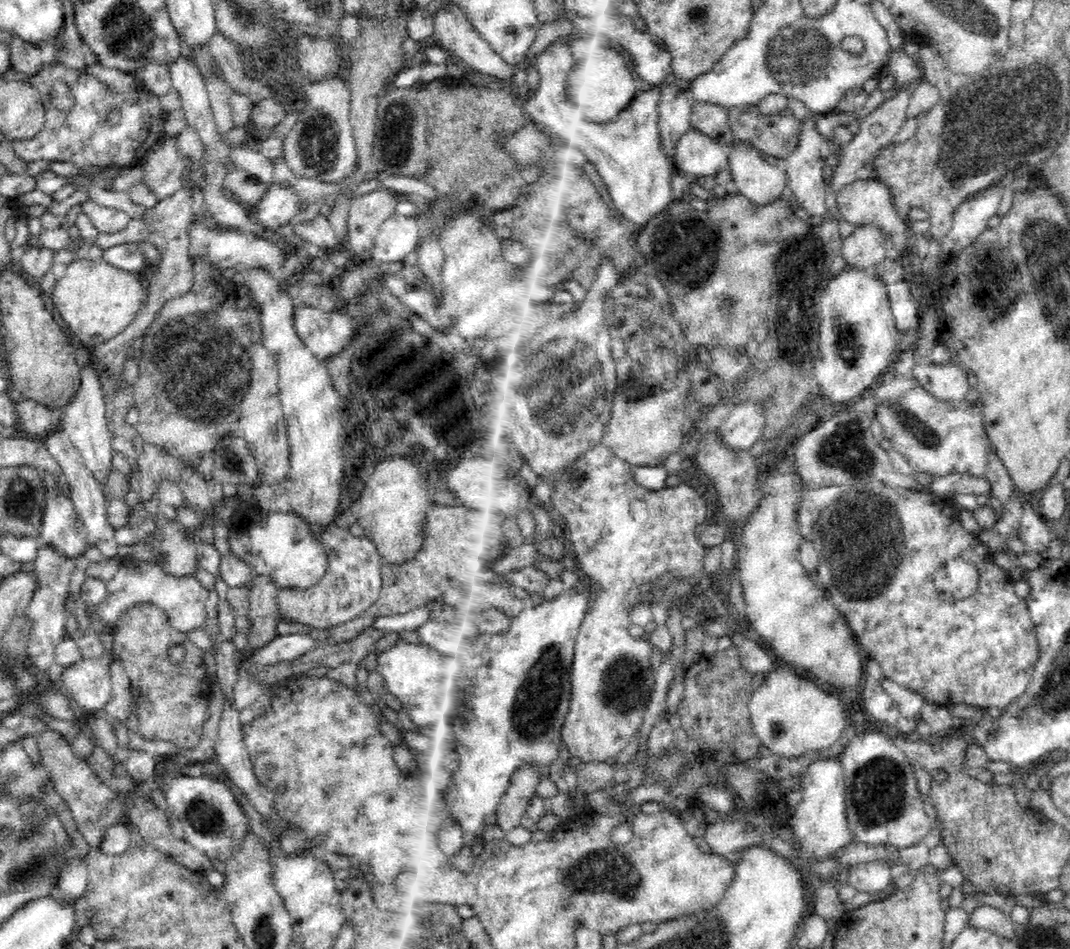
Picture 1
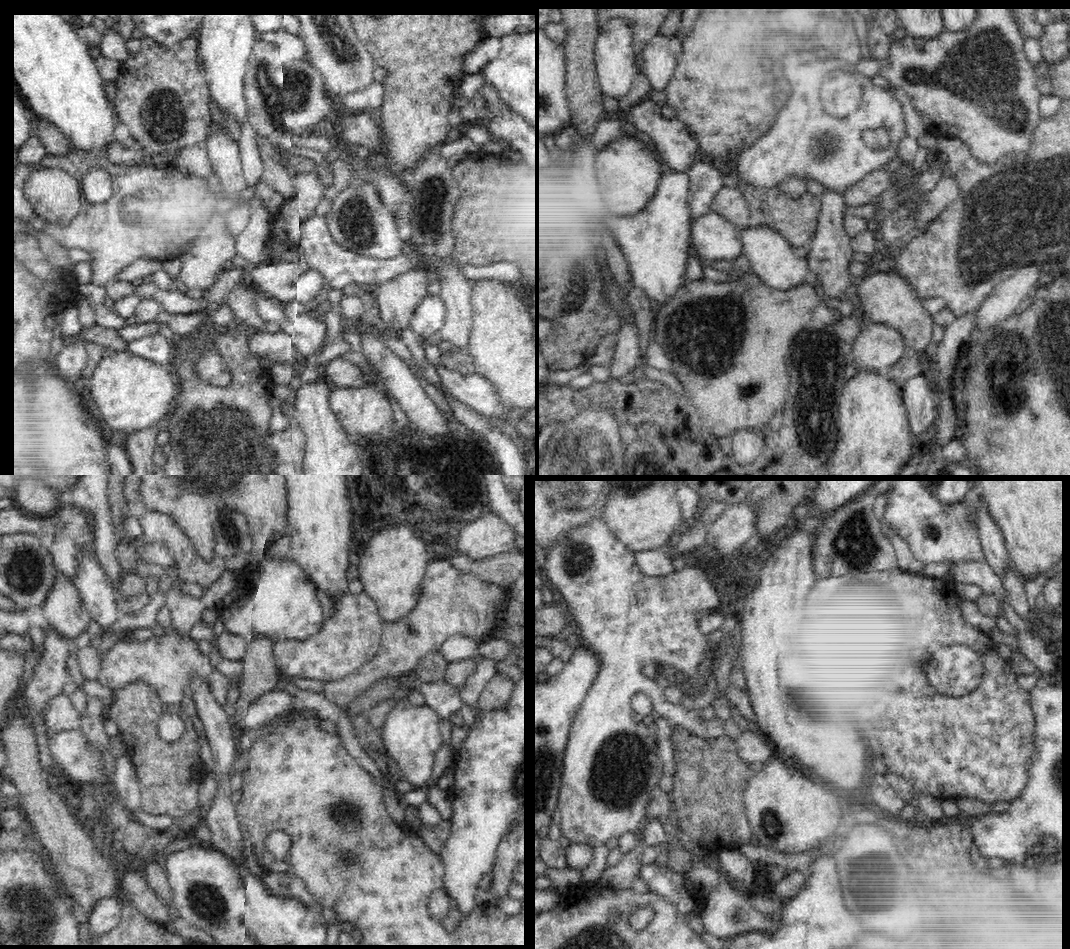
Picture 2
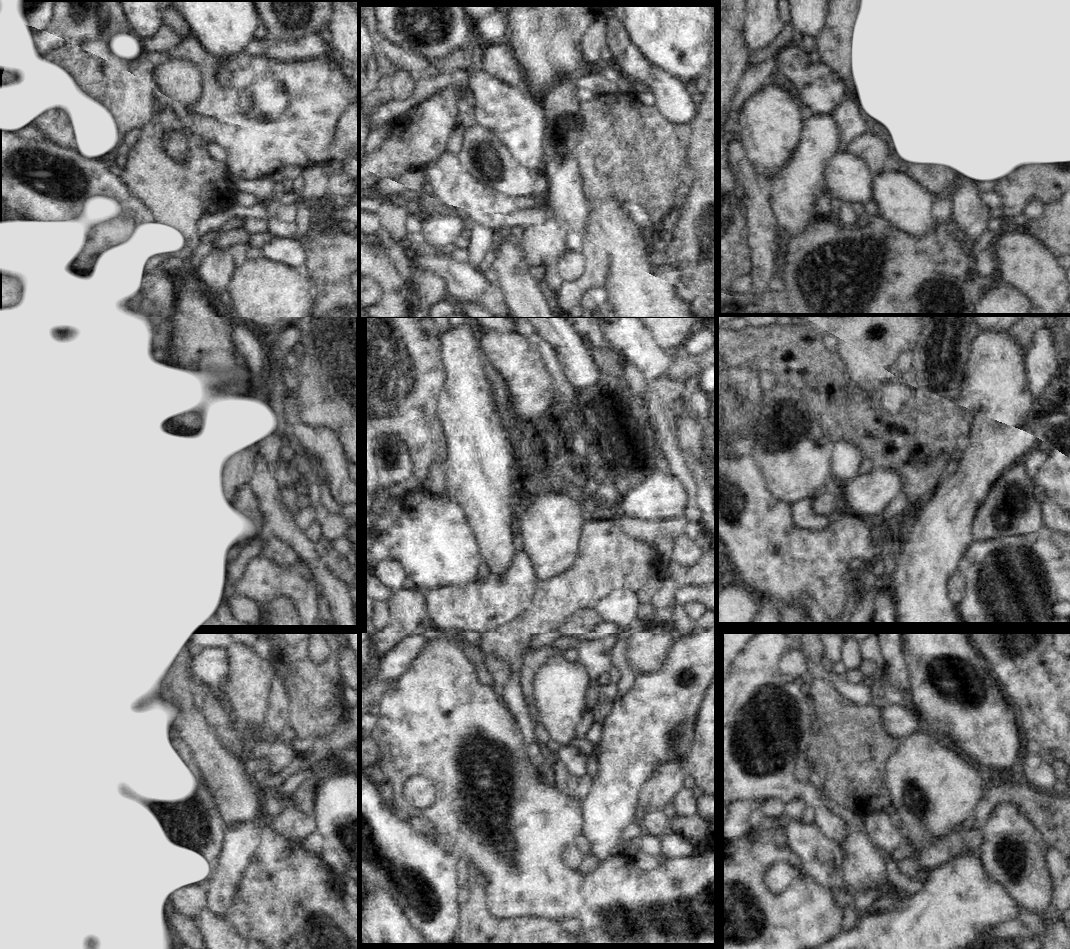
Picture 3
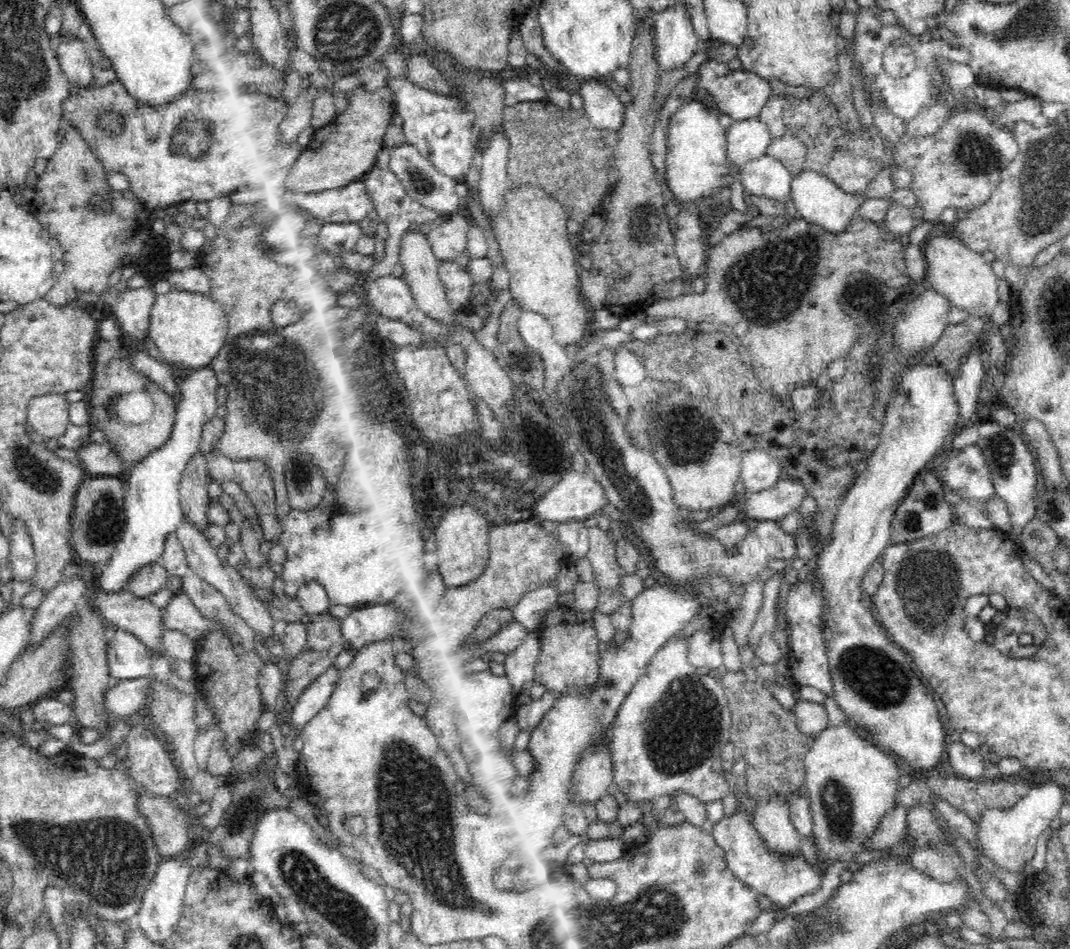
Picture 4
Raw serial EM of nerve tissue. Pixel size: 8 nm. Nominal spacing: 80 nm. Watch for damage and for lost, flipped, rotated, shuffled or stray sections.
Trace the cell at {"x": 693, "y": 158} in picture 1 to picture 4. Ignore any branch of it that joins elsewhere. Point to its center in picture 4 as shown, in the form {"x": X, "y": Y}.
{"x": 764, "y": 177}

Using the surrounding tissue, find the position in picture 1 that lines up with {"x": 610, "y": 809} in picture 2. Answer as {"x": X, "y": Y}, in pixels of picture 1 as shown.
{"x": 614, "y": 724}

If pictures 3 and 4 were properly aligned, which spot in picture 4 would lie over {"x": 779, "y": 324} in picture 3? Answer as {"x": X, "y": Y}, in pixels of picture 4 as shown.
{"x": 685, "y": 333}

